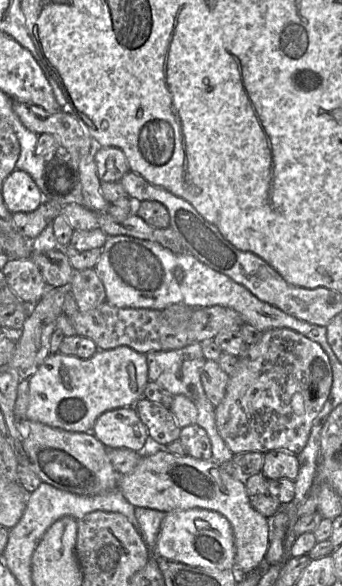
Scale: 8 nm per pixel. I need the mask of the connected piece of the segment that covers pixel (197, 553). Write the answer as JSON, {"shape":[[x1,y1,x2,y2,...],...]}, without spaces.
{"shape":[[203,508,168,512,161,522,152,553,167,562,219,570,234,569,235,545,231,524,219,512]]}

